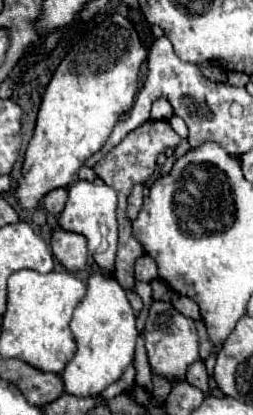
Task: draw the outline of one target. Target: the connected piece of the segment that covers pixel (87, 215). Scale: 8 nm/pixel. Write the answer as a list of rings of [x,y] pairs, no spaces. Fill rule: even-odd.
[[[77,180],[73,186],[69,186],[67,204],[65,204],[63,212],[59,212],[59,216],[57,216],[57,224],[63,230],[83,234],[87,238],[89,252],[93,254],[97,266],[103,272],[109,272],[111,276],[113,276],[113,270],[115,270],[115,252],[117,252],[117,218],[115,218],[115,210],[117,210],[117,194],[115,194],[115,190],[111,186],[107,186],[107,184],[97,186],[93,182]]]

